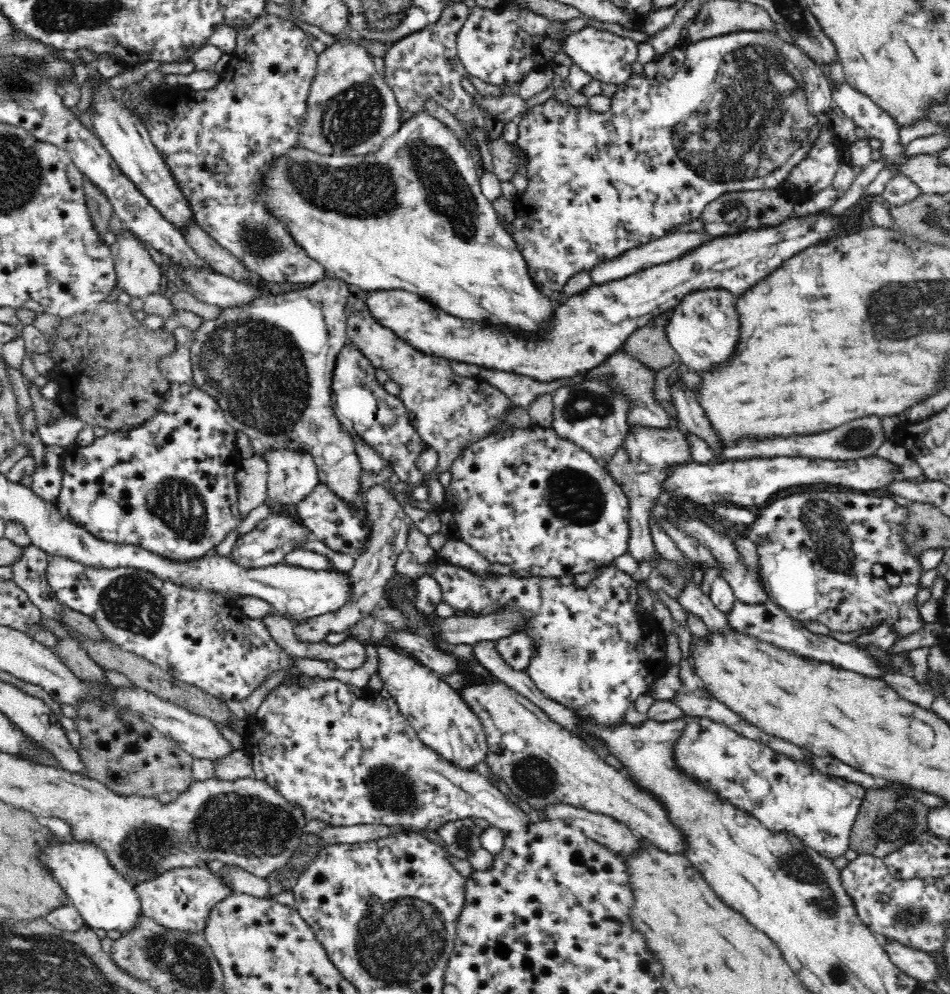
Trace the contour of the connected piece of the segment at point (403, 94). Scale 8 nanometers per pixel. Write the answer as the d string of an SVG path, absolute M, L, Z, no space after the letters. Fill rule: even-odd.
M450 2L443 10L440 20L424 26L416 34L406 35L392 42L385 57L384 78L403 108L404 119L422 108L420 94L427 94L438 100L464 125L466 125L464 120L475 120L478 126L483 126L490 118L487 111L480 109L460 85L466 70L458 57L457 34L466 16L468 16L466 5L462 2Z

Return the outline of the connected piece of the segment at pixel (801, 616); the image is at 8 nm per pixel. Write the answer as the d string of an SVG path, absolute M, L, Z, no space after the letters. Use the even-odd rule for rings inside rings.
M852 490L850 492L819 491L794 493L772 501L772 504L761 509L759 517L747 527L747 530L749 532L748 537L757 543L758 554L761 557L762 575L764 575L764 580L766 580L766 585L768 585L768 590L770 590L770 599L780 605L790 616L802 623L817 620L834 632L854 632L865 627L875 628L881 623L893 622L899 634L904 635L920 630L925 622L918 607L913 604L916 593L921 589L919 578L923 571L920 567L920 560L912 557L908 553L908 549L902 545L901 534L899 534L902 520L904 520L904 507L898 505L892 497L874 497L866 495L864 492L854 493ZM888 574L898 574L900 576L900 584L898 586L888 584L888 580L886 580Z

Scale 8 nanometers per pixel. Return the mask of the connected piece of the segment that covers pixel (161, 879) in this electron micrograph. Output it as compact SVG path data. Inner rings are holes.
M179 867L157 873L156 877L137 881L133 888L139 897L142 912L154 917L166 928L198 932L203 932L210 908L230 894L211 872L196 867Z

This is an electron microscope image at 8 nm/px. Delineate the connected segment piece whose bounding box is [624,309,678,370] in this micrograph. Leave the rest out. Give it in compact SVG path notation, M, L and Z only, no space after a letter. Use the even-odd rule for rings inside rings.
M673 309L652 316L625 340L625 349L652 369L671 368L678 362L678 354L667 333L672 317Z

